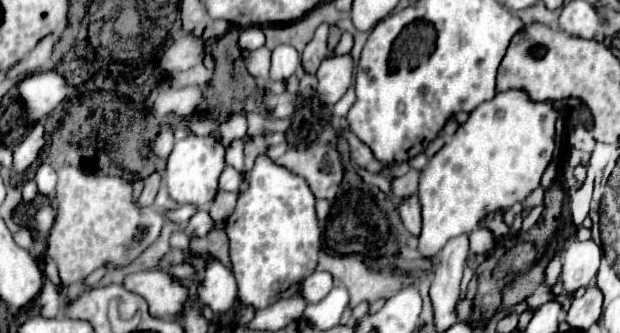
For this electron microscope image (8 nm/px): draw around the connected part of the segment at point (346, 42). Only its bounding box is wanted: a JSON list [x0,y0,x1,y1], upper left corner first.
[327,32,354,57]

